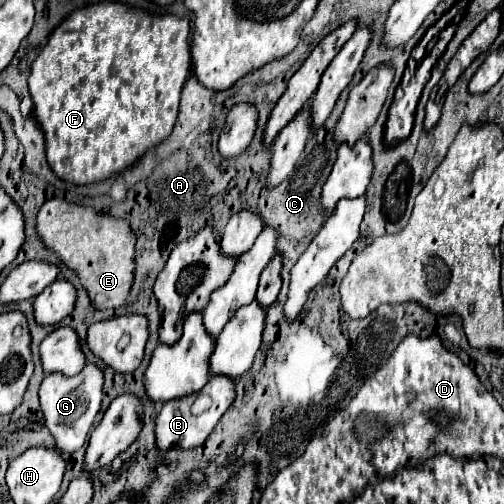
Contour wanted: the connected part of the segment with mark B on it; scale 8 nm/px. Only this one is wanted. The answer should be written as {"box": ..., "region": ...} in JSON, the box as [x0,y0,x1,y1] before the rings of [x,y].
{"box":[156,374,236,450],"region":[[[218,374],[218,376],[212,376],[202,390],[192,392],[190,396],[184,396],[178,400],[164,402],[156,418],[158,446],[162,450],[170,450],[170,448],[194,448],[202,444],[208,438],[208,434],[214,430],[214,426],[218,424],[220,416],[230,408],[234,400],[234,388],[236,388],[234,380]]]}

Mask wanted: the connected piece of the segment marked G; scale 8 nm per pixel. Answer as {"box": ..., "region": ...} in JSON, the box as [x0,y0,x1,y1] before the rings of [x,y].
{"box":[40,364,104,452],"region":[[[86,364],[84,370],[72,378],[66,378],[60,374],[46,374],[40,386],[40,406],[44,412],[46,426],[52,432],[56,440],[56,448],[60,452],[74,452],[86,442],[86,436],[94,424],[94,418],[100,412],[102,384],[104,384],[102,370],[94,364]]]}

